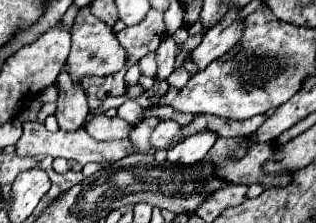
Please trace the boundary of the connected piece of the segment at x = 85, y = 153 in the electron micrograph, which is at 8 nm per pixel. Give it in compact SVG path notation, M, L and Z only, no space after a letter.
M25 122L23 124L23 134L19 138L17 146L17 154L19 156L35 156L35 154L49 154L49 156L63 156L63 158L73 158L75 162L79 162L81 166L95 162L95 164L113 164L125 156L135 154L135 146L129 138L123 140L113 140L113 142L97 142L95 138L91 138L85 130L77 130L75 134L67 134L65 130L59 132L47 132L47 128L39 122Z

